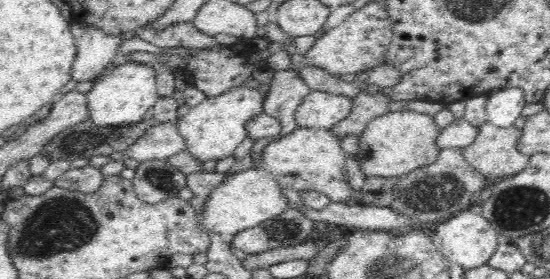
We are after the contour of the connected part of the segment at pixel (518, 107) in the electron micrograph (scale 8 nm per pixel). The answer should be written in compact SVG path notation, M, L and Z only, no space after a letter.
M518 87L498 91L487 98L487 121L494 126L508 128L522 116L526 103L524 91Z

